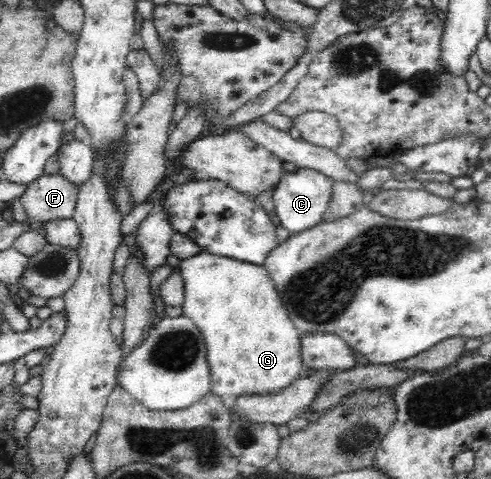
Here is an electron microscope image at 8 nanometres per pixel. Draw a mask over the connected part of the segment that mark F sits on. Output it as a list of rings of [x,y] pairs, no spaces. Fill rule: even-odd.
[[[45,174],[24,189],[20,195],[20,201],[27,213],[27,217],[33,221],[45,224],[55,219],[73,218],[79,188],[71,180],[67,180],[61,174]]]

